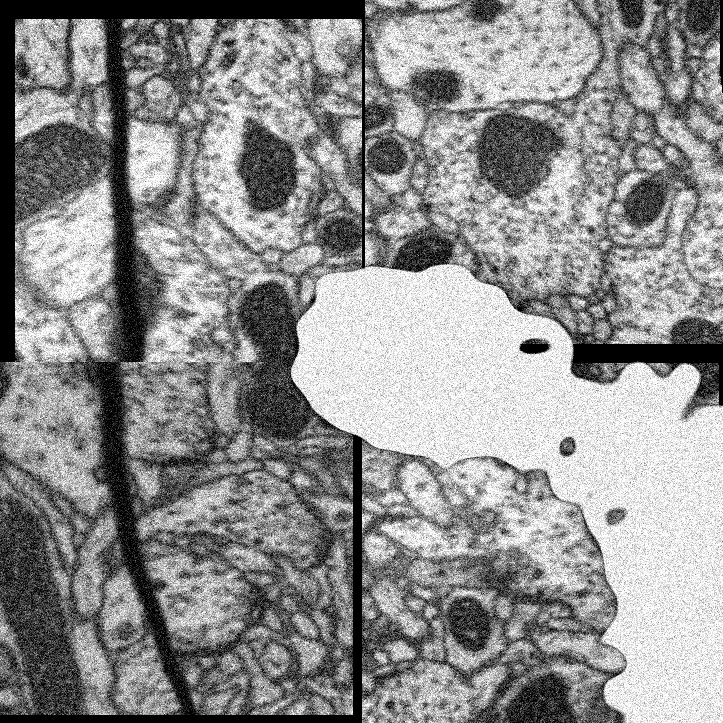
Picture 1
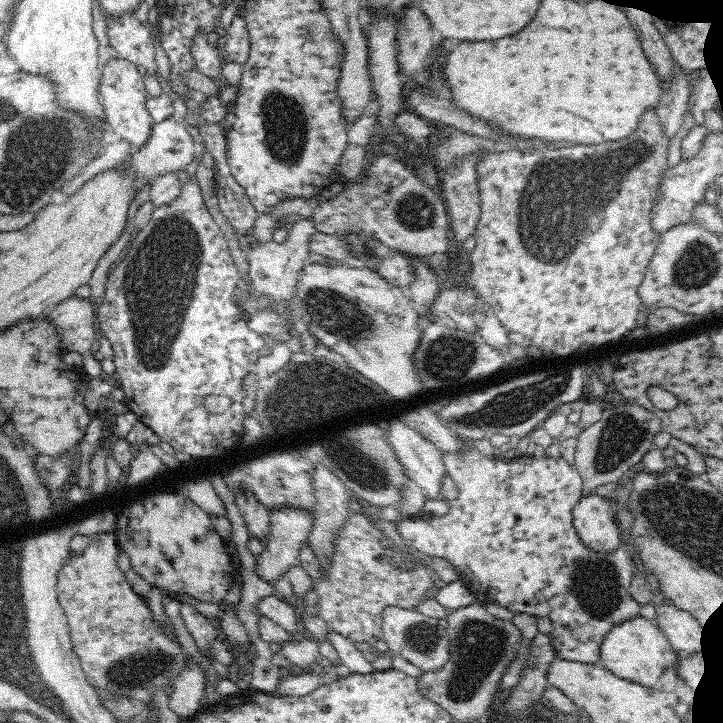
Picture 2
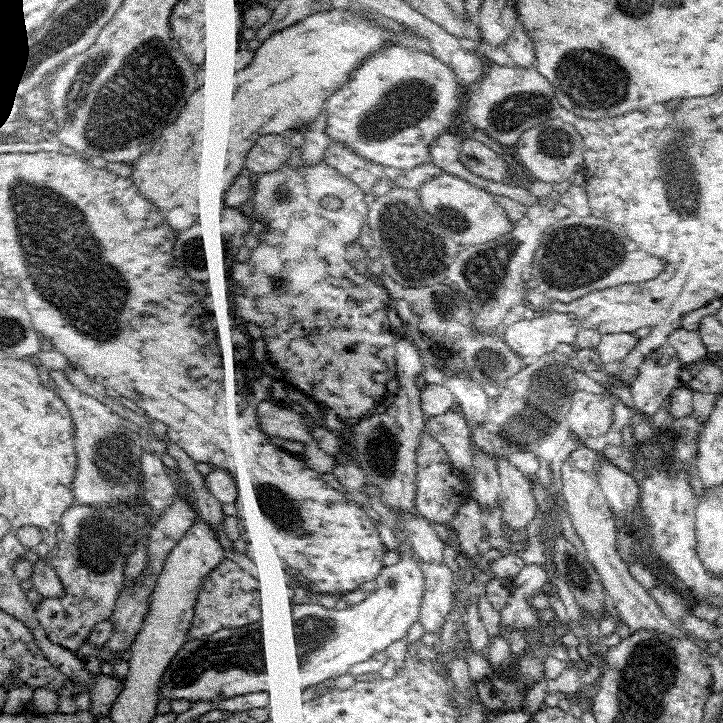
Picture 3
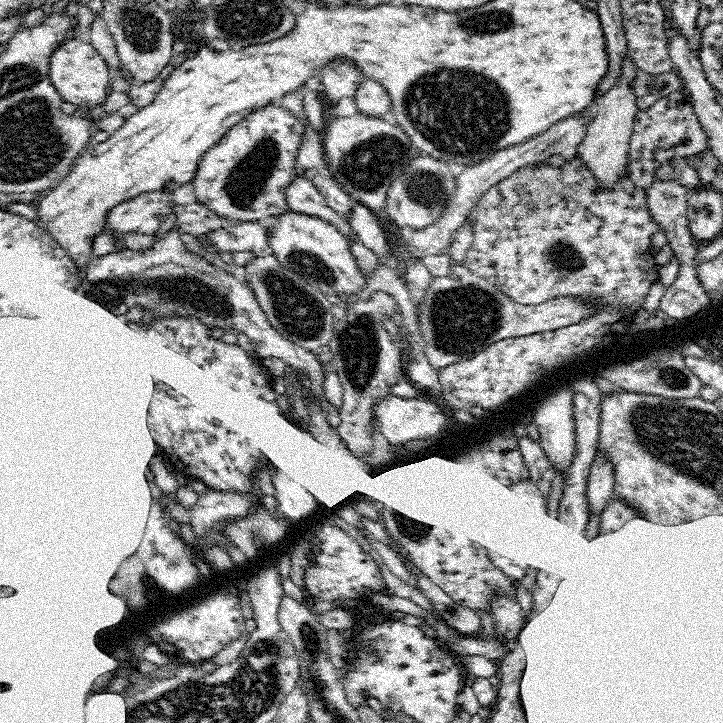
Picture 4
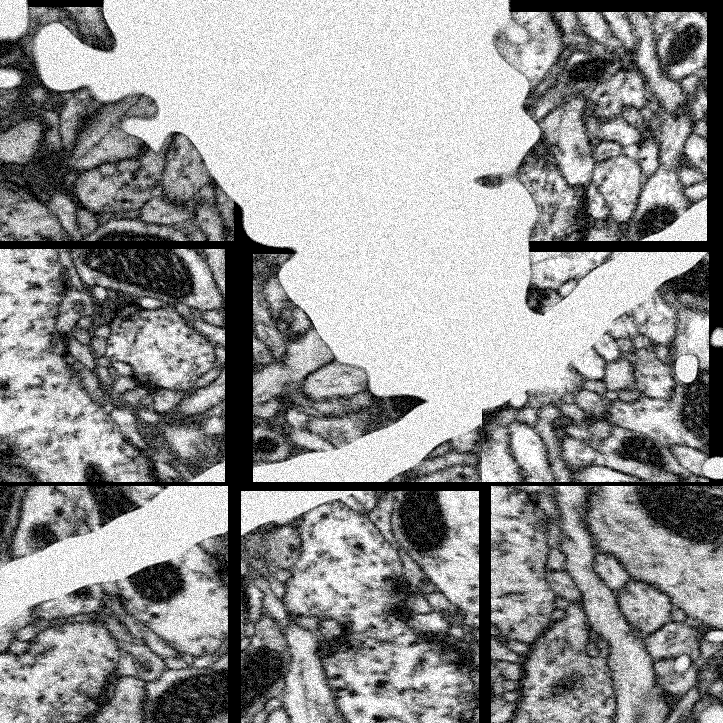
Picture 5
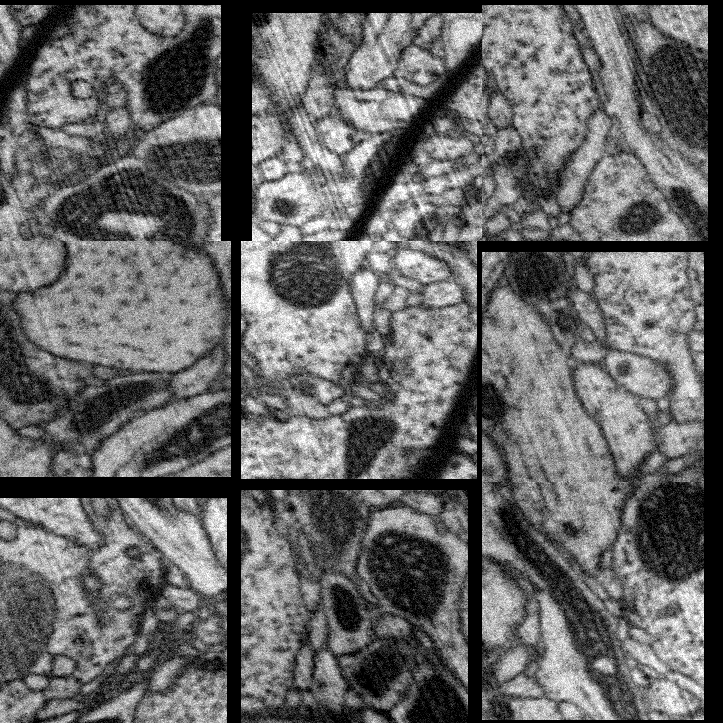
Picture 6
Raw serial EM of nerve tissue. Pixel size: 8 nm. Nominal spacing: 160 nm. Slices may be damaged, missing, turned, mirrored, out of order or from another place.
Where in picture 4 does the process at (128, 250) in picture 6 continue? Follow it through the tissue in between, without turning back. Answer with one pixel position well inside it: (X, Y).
(459, 84)

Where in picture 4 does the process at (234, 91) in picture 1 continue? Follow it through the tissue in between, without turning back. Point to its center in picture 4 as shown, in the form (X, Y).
(244, 177)

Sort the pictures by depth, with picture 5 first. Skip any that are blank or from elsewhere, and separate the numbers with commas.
5, 4, 3, 1, 2, 6

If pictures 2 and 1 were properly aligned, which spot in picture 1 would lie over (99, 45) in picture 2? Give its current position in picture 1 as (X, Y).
(85, 78)

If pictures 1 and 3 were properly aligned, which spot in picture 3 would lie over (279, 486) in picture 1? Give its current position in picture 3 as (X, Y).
(443, 440)

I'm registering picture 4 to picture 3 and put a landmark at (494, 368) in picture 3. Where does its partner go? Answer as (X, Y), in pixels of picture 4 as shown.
(384, 441)

